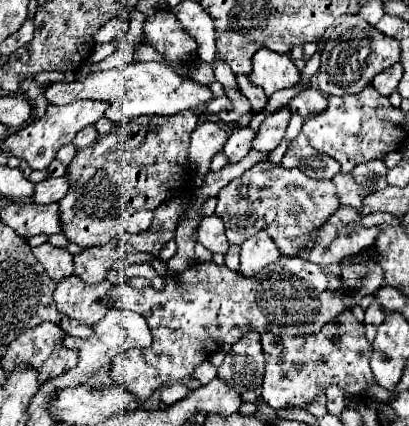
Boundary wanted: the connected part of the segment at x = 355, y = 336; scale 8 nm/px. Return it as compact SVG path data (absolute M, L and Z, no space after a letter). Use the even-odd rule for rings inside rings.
M342 311L334 321L322 325L322 329L318 333L310 333L310 335L272 335L272 333L264 333L262 335L262 347L264 347L264 355L266 355L266 373L264 373L264 381L262 381L262 397L264 401L274 407L300 407L306 409L308 403L314 403L318 397L318 391L324 393L330 385L338 385L342 389L344 395L354 395L354 397L364 397L364 393L376 385L376 379L372 375L370 369L370 357L372 357L372 343L364 337L364 325L362 323L354 323L354 315L352 311Z

